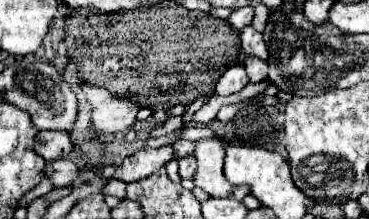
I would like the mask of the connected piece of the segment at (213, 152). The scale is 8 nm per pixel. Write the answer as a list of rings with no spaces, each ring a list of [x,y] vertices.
[[[202,138],[194,146],[194,158],[198,170],[194,172],[194,182],[206,190],[212,198],[228,198],[234,186],[224,178],[224,142],[220,138]]]

